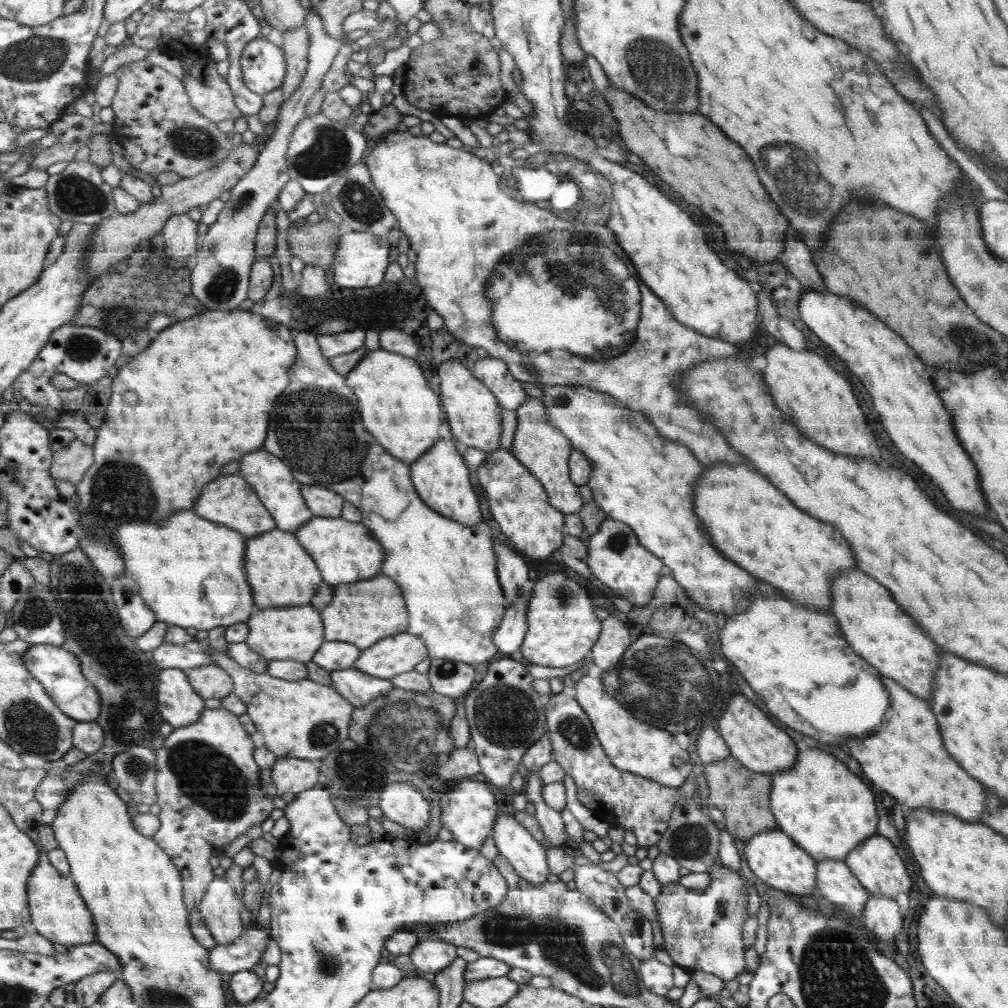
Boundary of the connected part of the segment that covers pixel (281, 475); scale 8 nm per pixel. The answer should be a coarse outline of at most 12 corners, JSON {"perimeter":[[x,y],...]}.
{"perimeter":[[244,454],[238,474],[256,486],[276,529],[293,533],[314,516],[284,460]]}

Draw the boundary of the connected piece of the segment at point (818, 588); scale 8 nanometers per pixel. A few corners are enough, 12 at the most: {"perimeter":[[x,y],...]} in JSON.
{"perimeter":[[720,462],[696,482],[712,544],[788,598],[830,606],[854,566],[834,528],[764,476]]}

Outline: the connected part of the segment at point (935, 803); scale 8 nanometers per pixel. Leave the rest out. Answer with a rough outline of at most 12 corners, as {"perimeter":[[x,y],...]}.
{"perimeter":[[880,678],[892,717],[846,742],[908,808],[980,822],[988,798],[946,752],[931,703]]}

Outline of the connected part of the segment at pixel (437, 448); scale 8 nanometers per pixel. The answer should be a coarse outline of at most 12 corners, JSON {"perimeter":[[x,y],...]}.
{"perimeter":[[440,439],[410,464],[420,498],[436,512],[482,521],[468,466]]}

